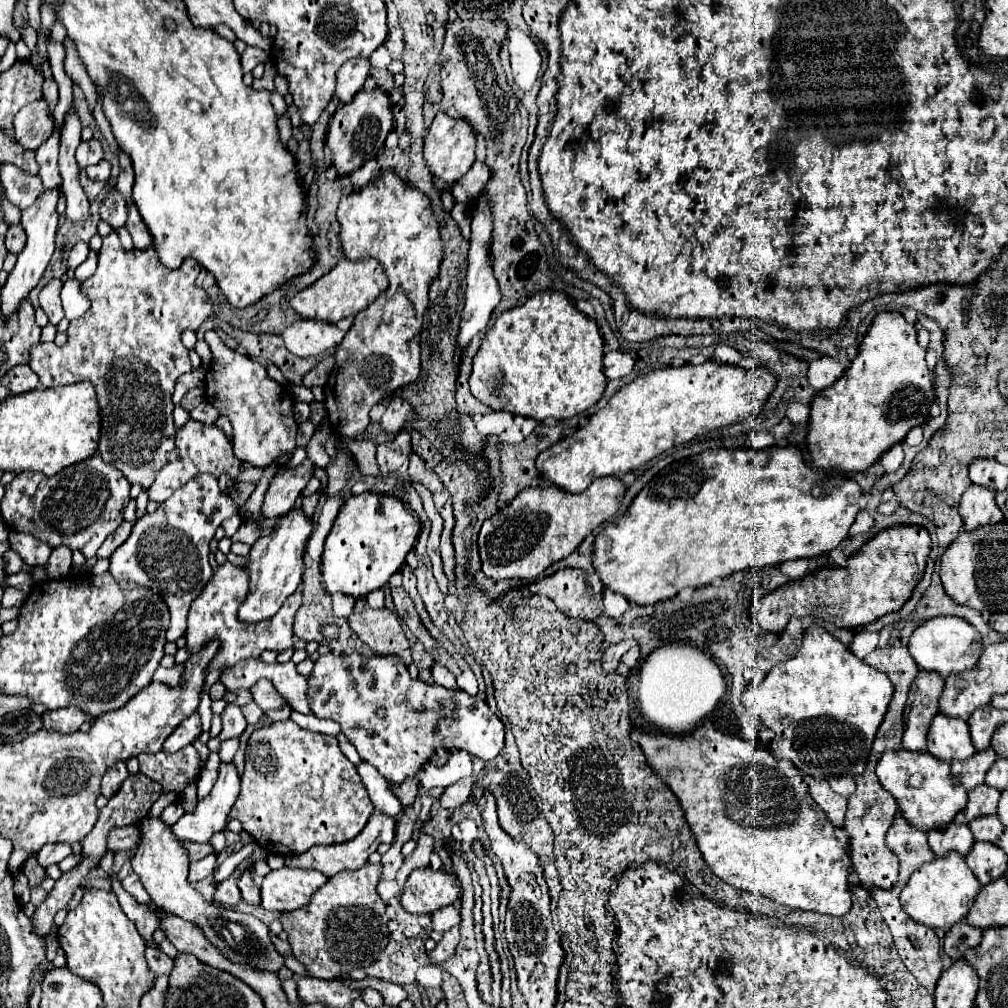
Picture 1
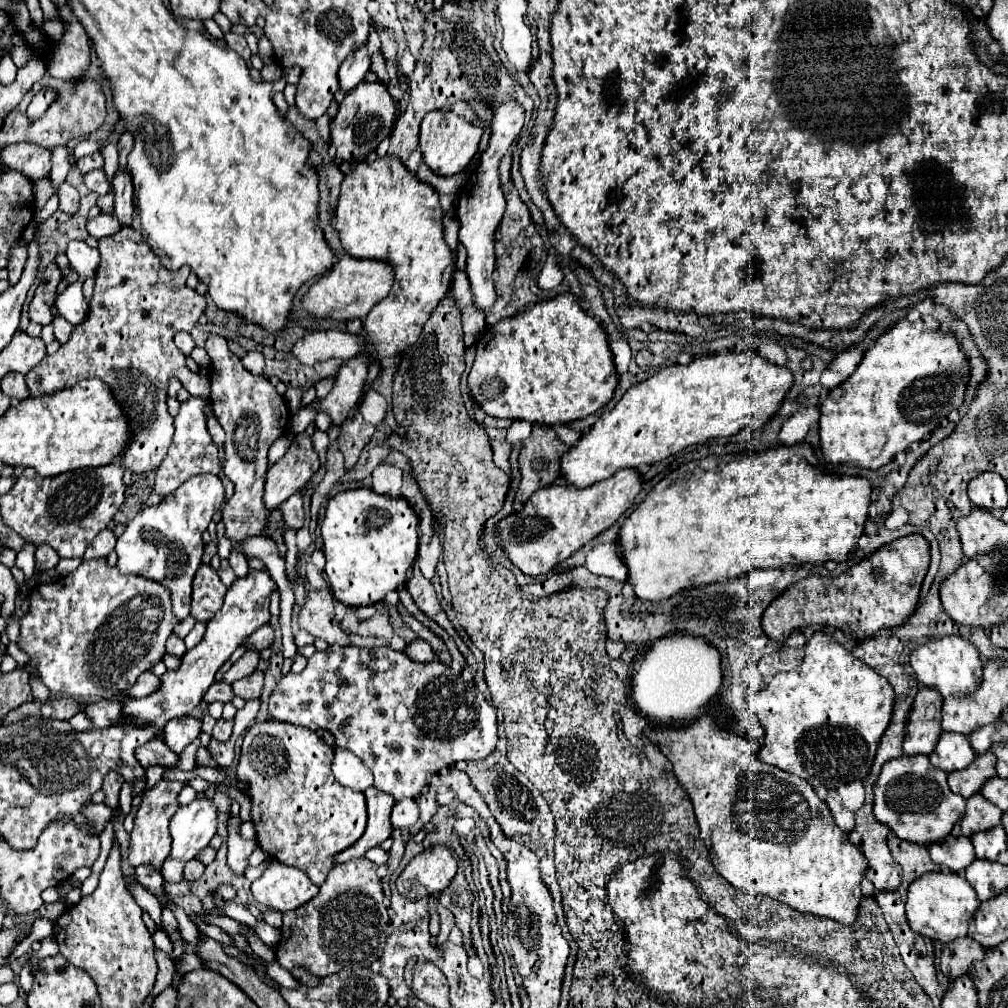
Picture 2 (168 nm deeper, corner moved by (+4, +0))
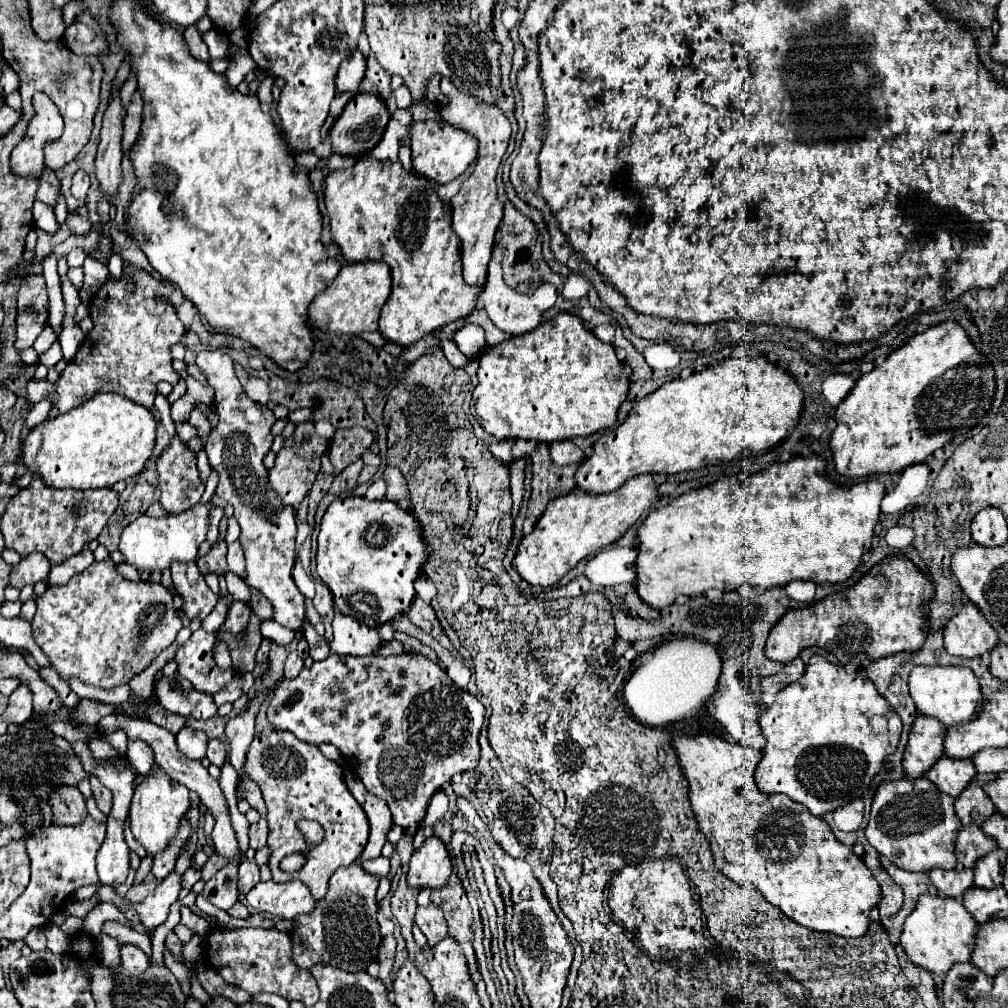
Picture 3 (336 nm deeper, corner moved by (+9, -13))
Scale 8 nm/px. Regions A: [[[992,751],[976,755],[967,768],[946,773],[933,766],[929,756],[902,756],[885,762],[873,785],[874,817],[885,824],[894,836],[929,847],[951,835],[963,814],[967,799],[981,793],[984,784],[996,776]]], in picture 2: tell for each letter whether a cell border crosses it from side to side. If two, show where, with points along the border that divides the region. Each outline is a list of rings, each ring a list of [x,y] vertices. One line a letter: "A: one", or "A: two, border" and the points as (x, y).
A: two, border (947, 773), (946, 780), (948, 786), (955, 793), (966, 799)

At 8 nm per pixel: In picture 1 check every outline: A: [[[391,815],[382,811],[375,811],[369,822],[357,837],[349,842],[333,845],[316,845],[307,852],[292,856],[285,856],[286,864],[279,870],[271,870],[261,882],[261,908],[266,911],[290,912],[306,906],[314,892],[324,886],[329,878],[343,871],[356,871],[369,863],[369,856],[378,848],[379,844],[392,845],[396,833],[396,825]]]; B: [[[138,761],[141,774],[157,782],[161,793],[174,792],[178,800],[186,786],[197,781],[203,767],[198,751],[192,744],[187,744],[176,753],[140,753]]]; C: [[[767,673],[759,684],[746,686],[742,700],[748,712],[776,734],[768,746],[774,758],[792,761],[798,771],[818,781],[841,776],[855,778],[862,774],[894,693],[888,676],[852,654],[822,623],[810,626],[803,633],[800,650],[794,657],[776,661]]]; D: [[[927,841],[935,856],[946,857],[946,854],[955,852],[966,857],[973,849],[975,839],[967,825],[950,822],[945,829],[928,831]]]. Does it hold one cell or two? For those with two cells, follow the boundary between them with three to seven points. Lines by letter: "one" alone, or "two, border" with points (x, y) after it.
A: two, border (285, 866), (317, 869), (328, 878)
B: one
C: one
D: one

